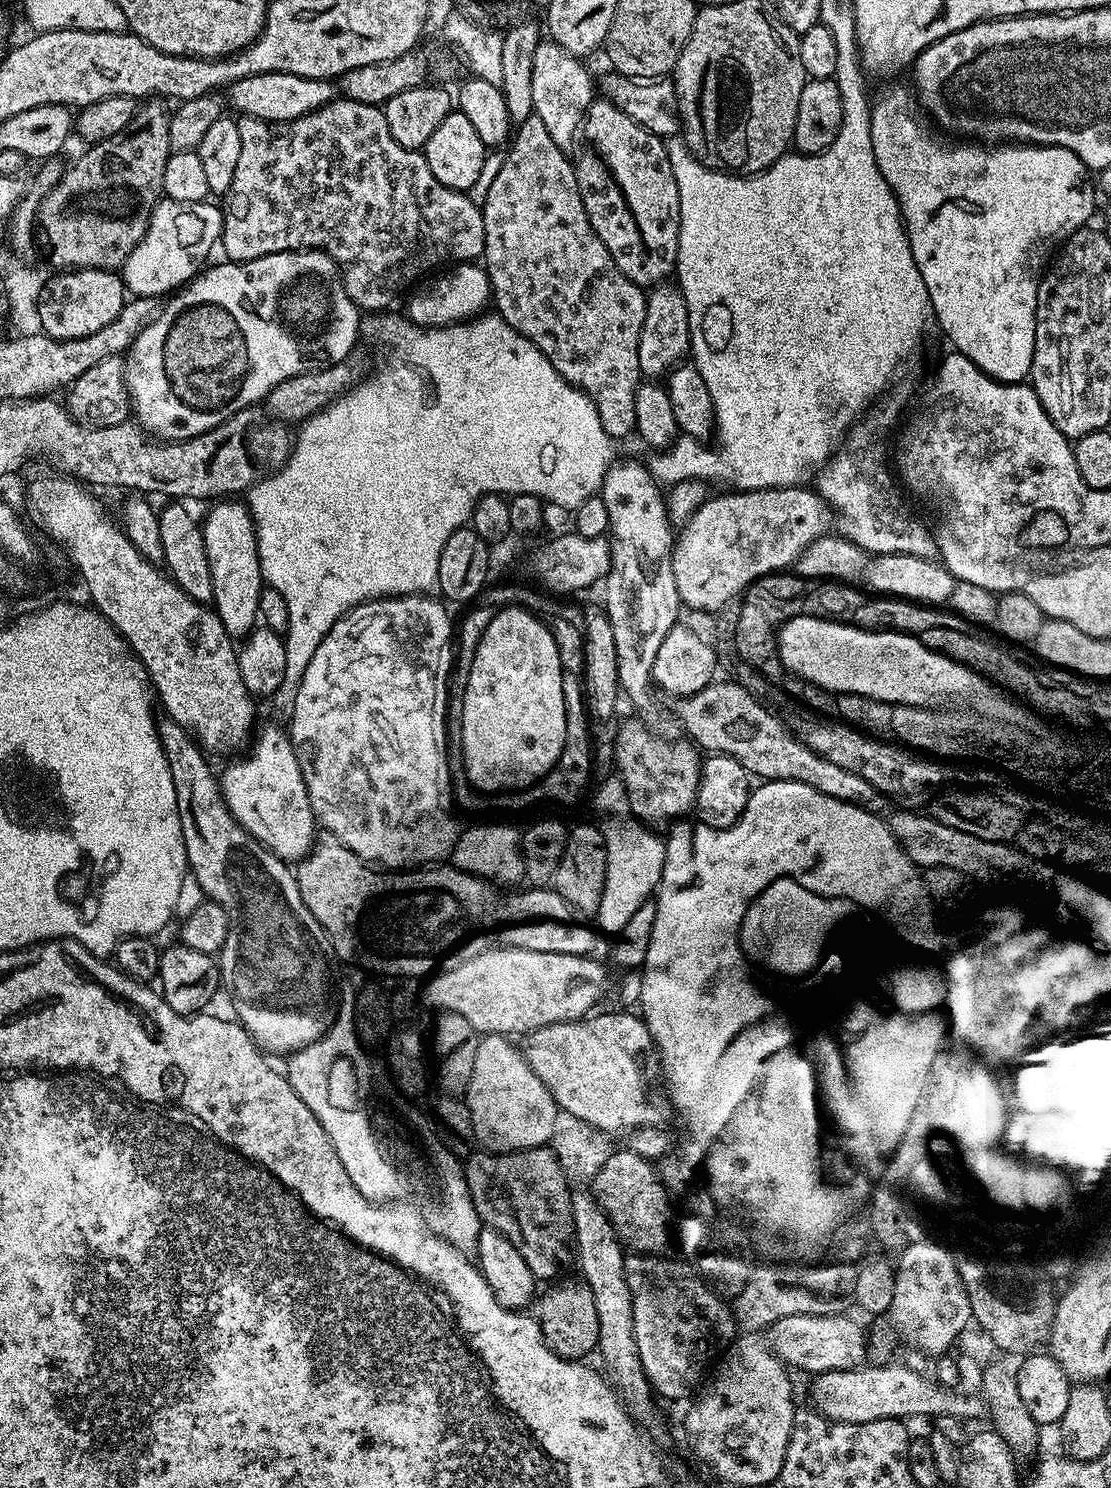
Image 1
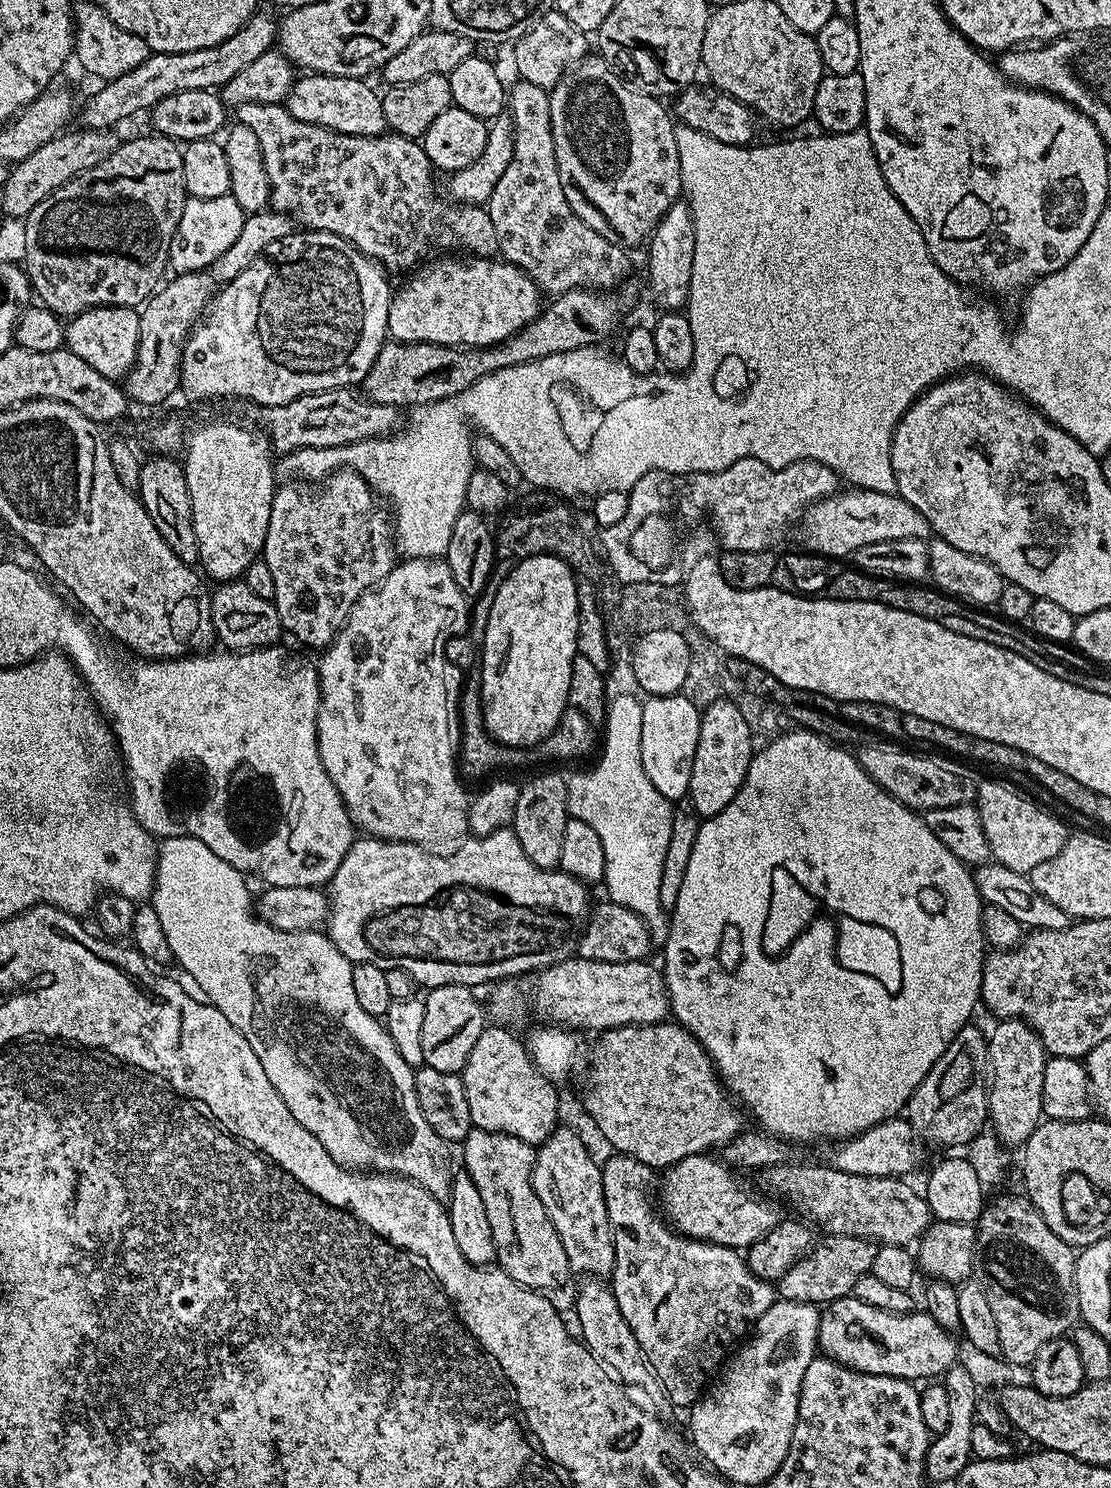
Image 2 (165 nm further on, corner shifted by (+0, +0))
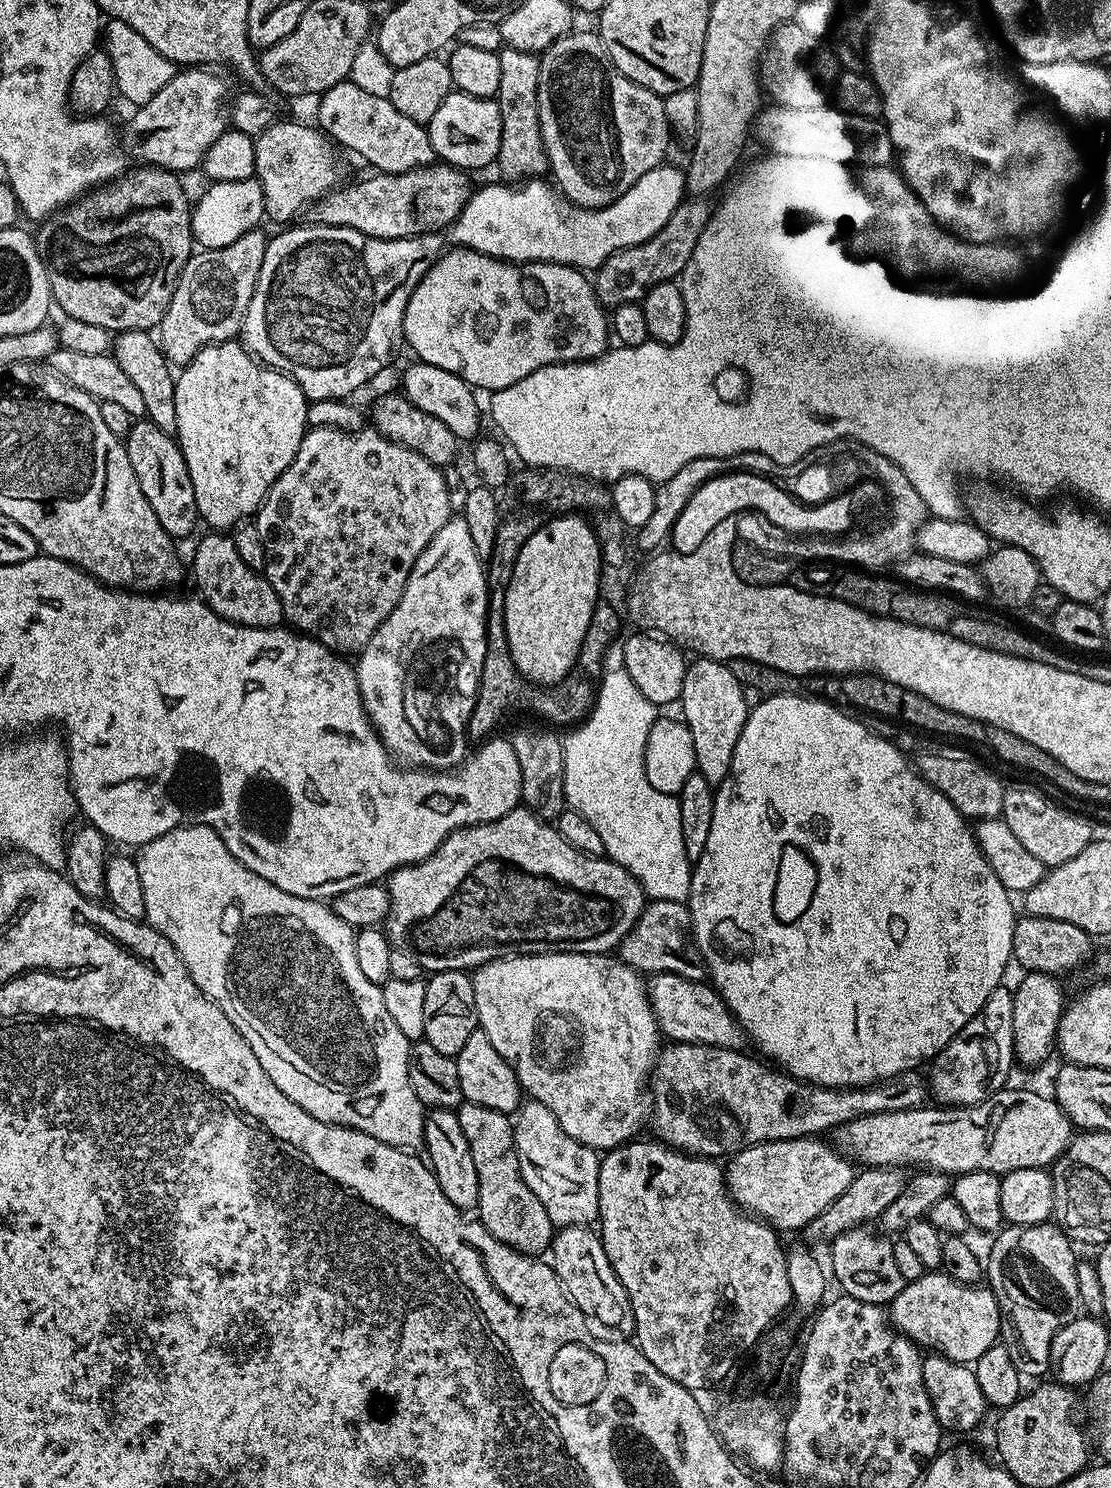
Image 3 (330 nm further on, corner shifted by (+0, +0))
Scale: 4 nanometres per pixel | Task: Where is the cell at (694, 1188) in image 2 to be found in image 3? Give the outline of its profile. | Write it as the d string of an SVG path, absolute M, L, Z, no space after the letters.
M803 1136L793 1140L763 1140L760 1144L736 1153L726 1164L726 1183L733 1204L781 1233L792 1232L795 1228L807 1229L810 1221L818 1218L818 1214L822 1214L851 1186L857 1174L853 1161L843 1151L831 1144L832 1149L820 1140L822 1139L816 1136Z

